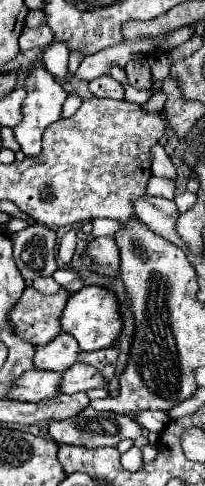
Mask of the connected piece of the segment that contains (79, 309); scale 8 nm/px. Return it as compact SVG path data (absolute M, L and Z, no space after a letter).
M83 287L77 293L71 293L63 313L61 313L61 331L69 333L77 339L81 351L97 351L111 347L111 343L121 333L121 317L119 317L119 303L113 293L101 287Z

